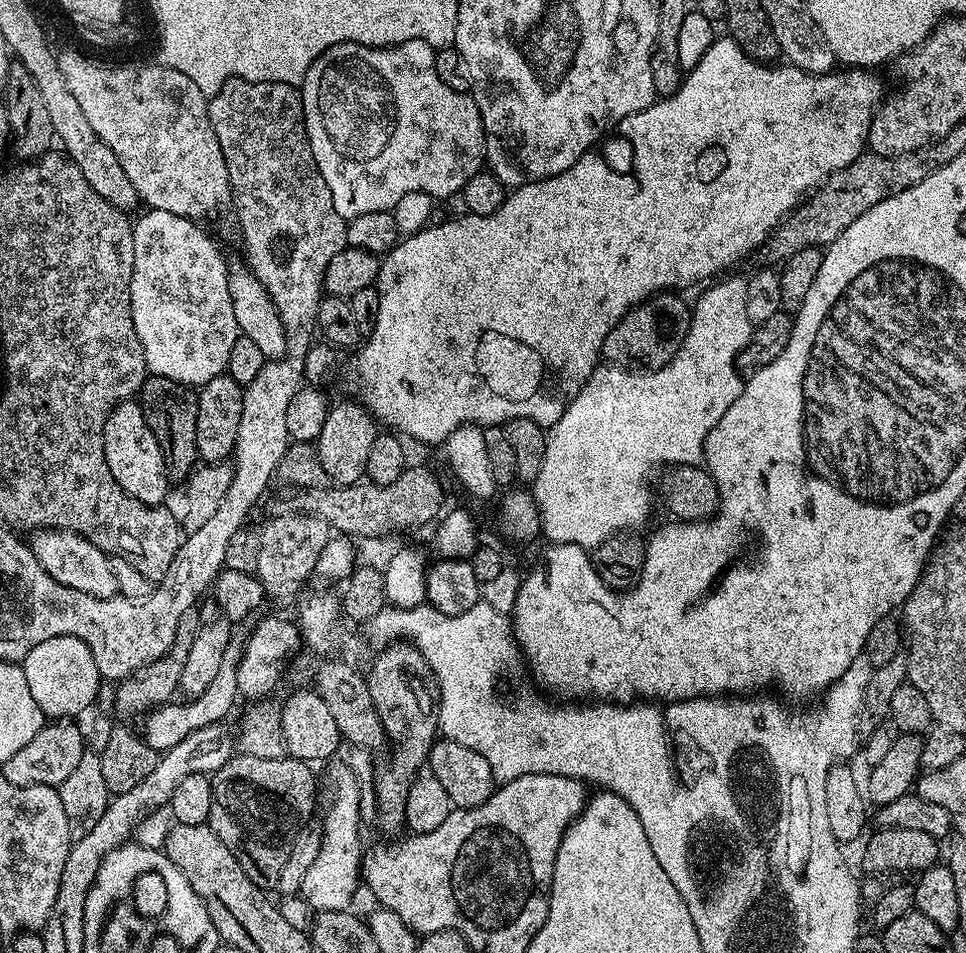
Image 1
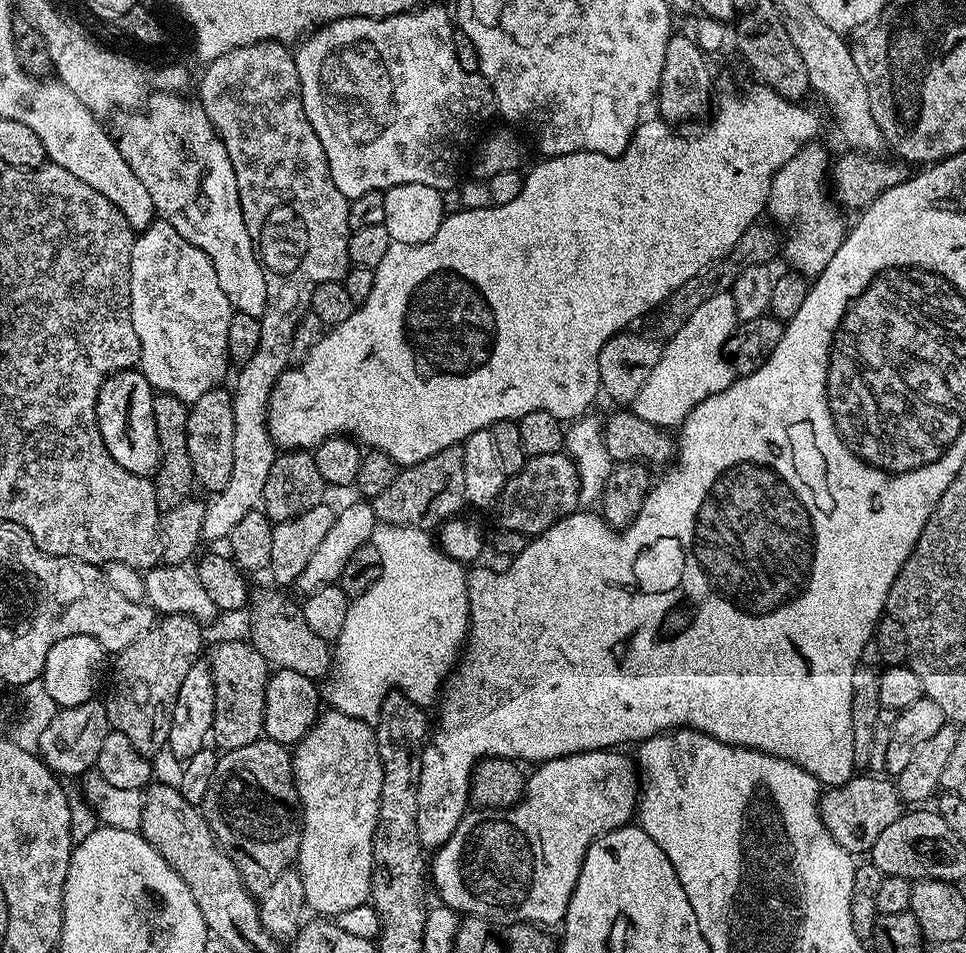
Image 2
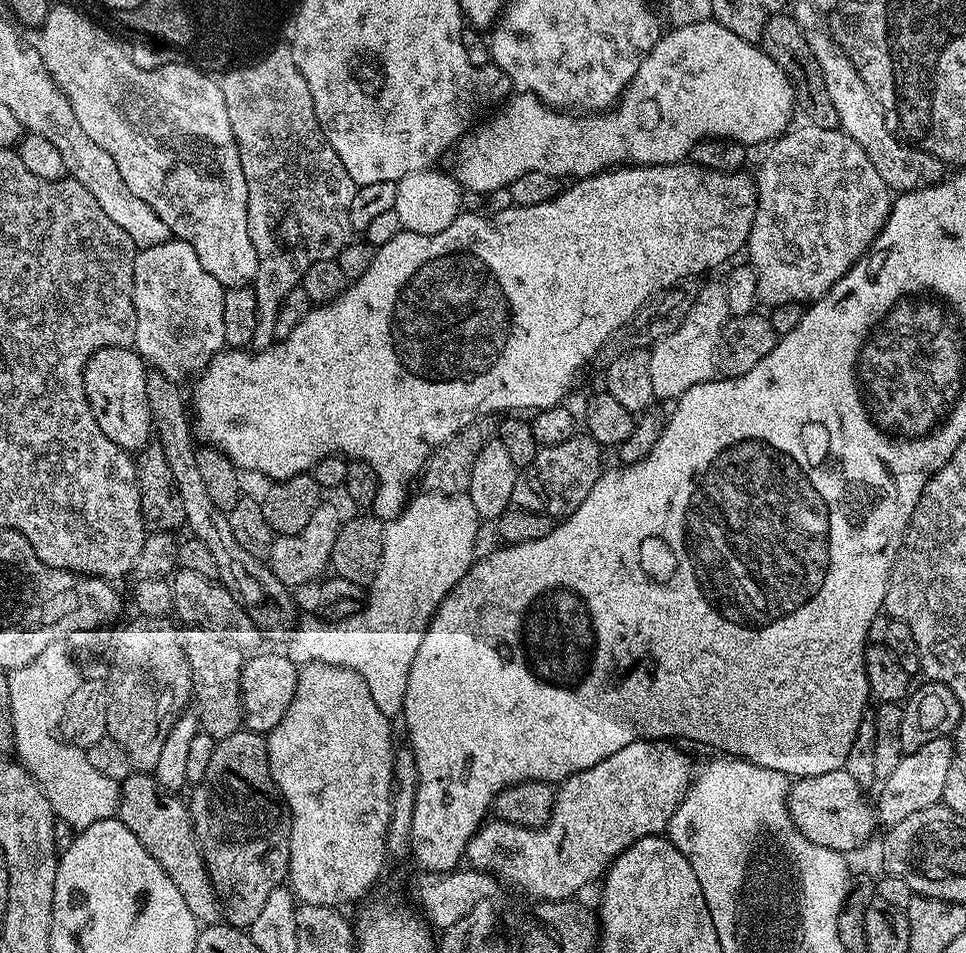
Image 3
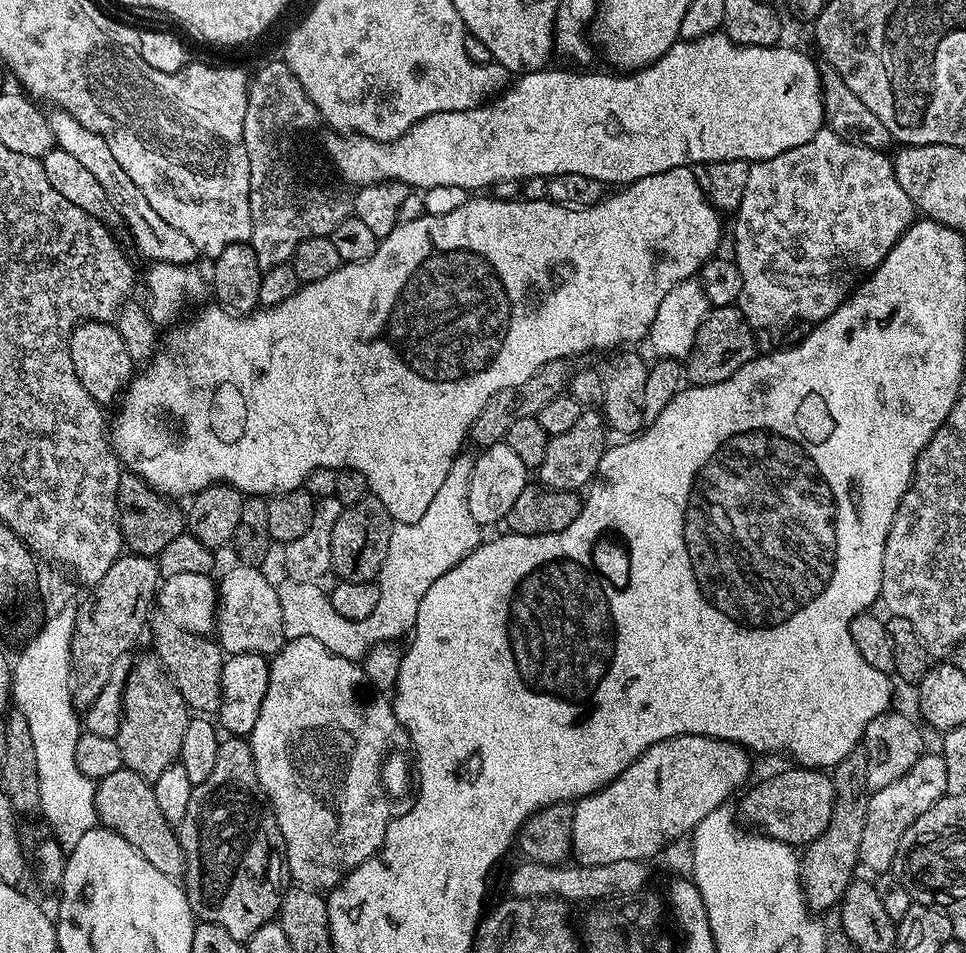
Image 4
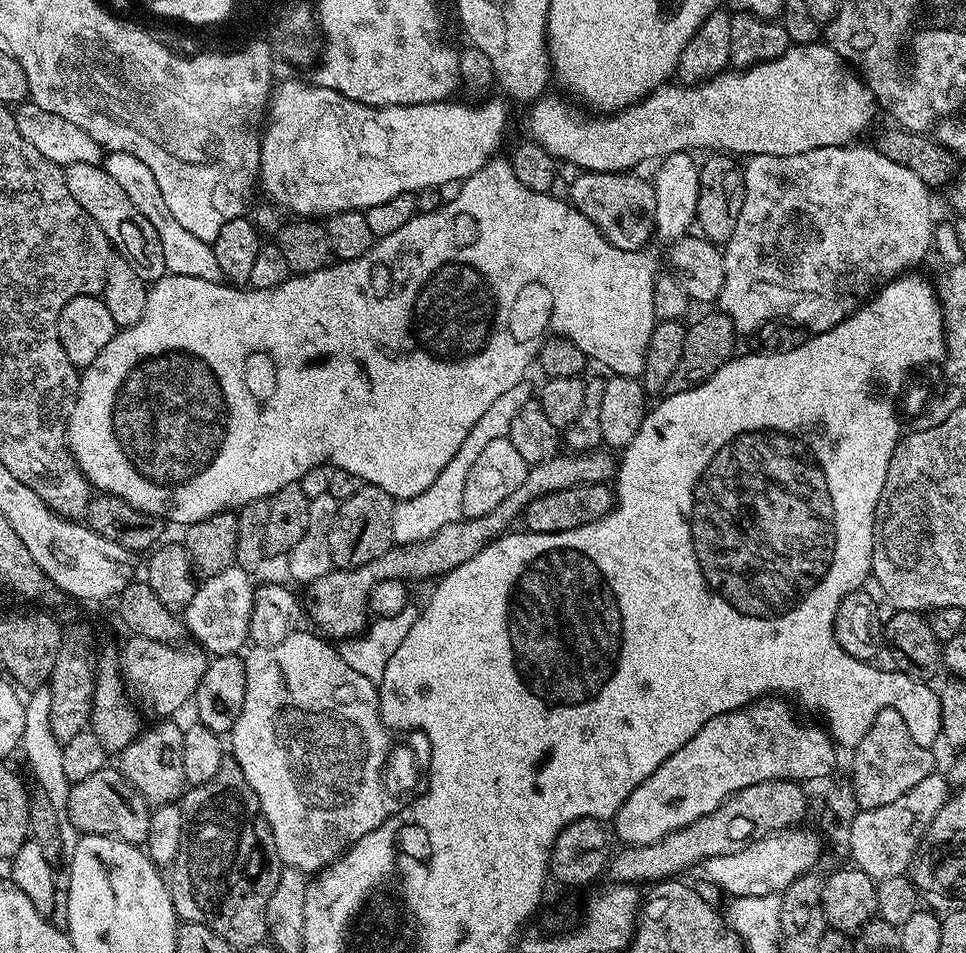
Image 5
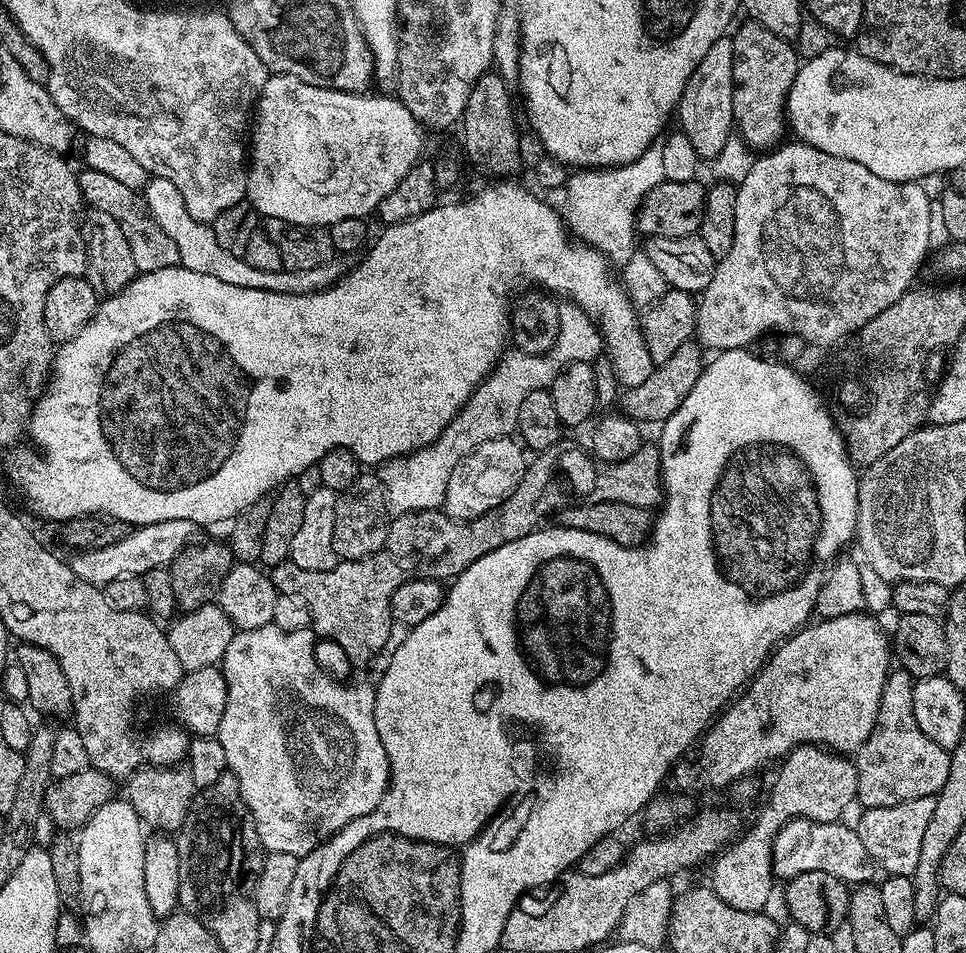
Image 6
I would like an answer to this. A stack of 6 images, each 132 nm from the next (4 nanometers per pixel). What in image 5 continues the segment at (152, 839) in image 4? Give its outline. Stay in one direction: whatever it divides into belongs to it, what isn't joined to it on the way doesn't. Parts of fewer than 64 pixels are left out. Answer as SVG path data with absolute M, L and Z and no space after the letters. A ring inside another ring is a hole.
M106 766L90 778L71 785L66 807L66 820L72 823L80 834L89 836L114 836L128 844L147 845L150 834L150 805L138 794L136 787L115 767Z

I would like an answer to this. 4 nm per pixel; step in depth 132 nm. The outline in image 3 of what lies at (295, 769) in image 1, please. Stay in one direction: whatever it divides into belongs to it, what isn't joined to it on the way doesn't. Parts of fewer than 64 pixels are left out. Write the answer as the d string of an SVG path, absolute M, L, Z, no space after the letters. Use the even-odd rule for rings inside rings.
M241 730L230 734L230 738L217 740L210 766L206 766L206 774L193 792L196 793L190 799L192 829L196 831L204 864L222 905L223 919L233 928L251 929L254 918L258 918L266 907L270 894L288 880L290 862L292 817L270 774L267 739L259 732Z

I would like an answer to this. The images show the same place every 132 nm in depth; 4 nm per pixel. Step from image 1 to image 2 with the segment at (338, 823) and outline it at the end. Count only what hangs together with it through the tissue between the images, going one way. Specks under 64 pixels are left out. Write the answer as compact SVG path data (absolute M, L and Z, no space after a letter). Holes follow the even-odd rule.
M335 710L321 711L316 723L292 752L292 779L300 795L302 827L295 863L302 878L304 902L320 918L337 918L343 911L369 903L372 890L374 826L382 792L382 768L376 756L376 737L363 720Z

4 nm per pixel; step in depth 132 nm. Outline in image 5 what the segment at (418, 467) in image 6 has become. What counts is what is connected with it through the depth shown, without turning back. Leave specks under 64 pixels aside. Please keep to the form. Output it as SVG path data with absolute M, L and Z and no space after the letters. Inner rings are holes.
M521 382L518 386L506 390L506 394L500 395L482 413L482 418L478 418L478 422L474 422L470 434L466 434L462 446L458 446L458 454L454 454L454 458L450 458L450 462L446 462L442 474L438 474L438 478L434 478L434 482L430 482L430 486L426 486L426 490L422 490L422 494L409 500L401 500L393 507L392 539L397 545L422 544L425 540L438 534L438 530L442 530L444 526L456 524L462 519L464 516L462 493L466 487L466 477L469 476L470 469L474 467L474 462L478 462L482 450L486 450L486 446L490 446L490 442L494 442L494 438L508 438L510 426L514 426L514 418L518 415L518 410L522 410L522 406L528 400L533 399L533 396L534 388L531 388L528 382Z

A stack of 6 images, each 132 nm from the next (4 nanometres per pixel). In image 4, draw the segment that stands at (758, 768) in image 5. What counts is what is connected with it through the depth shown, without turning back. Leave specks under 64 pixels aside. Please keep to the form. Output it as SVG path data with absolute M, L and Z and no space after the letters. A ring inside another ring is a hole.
M675 736L650 746L605 788L599 788L594 794L575 801L572 831L572 856L575 863L603 866L627 859L651 861L651 856L658 855L660 851L663 853L680 836L688 836L698 826L698 822L706 818L706 814L725 807L736 788L745 787L744 779L752 768L751 758L749 749L709 736Z

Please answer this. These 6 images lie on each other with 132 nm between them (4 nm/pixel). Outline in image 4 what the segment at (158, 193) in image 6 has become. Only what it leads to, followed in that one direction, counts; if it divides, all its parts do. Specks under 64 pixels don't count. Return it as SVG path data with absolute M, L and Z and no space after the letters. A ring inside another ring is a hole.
M49 111L47 118L55 147L66 150L66 154L71 154L78 162L82 162L82 166L86 166L86 170L90 170L90 174L94 174L94 178L98 178L102 190L106 190L109 205L115 211L116 208L120 211L121 218L128 223L128 228L132 231L132 238L136 242L137 250L148 259L148 262L192 264L197 259L198 253L194 242L190 242L190 238L186 238L186 234L174 230L174 226L170 226L170 222L162 222L162 218L158 218L154 206L150 206L150 202L146 202L142 190L138 190L138 186L134 186L134 182L130 182L130 174L126 174L126 170L122 170L122 166L118 166L113 152L110 151L110 146L106 146L102 137L86 130L86 126L82 126L73 116L65 112Z

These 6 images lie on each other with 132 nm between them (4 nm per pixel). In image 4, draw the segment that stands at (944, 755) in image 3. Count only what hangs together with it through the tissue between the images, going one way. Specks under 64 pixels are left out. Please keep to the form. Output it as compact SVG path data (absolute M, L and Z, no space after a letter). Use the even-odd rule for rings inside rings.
M925 754L914 762L912 769L898 782L875 789L869 795L866 810L866 826L862 826L859 863L864 864L872 874L884 874L895 865L898 842L902 834L946 795L946 762L938 754Z

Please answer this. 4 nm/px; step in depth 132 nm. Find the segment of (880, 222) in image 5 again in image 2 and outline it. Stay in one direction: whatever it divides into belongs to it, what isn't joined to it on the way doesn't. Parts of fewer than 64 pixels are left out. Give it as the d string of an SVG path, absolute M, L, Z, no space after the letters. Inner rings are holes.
M816 147L801 148L799 154L790 162L786 162L782 166L782 170L776 172L772 178L766 209L767 215L772 215L771 219L782 229L783 259L788 259L792 263L789 265L805 278L818 277L822 274L822 270L826 270L826 266L830 266L830 258L834 258L834 254L838 254L838 246L842 246L846 235L846 223L844 224L843 218L840 217L841 209L837 207L834 200L834 205L832 205L832 200L828 197L828 188L824 185L828 180L828 172L830 176L830 160L828 164L827 154Z

